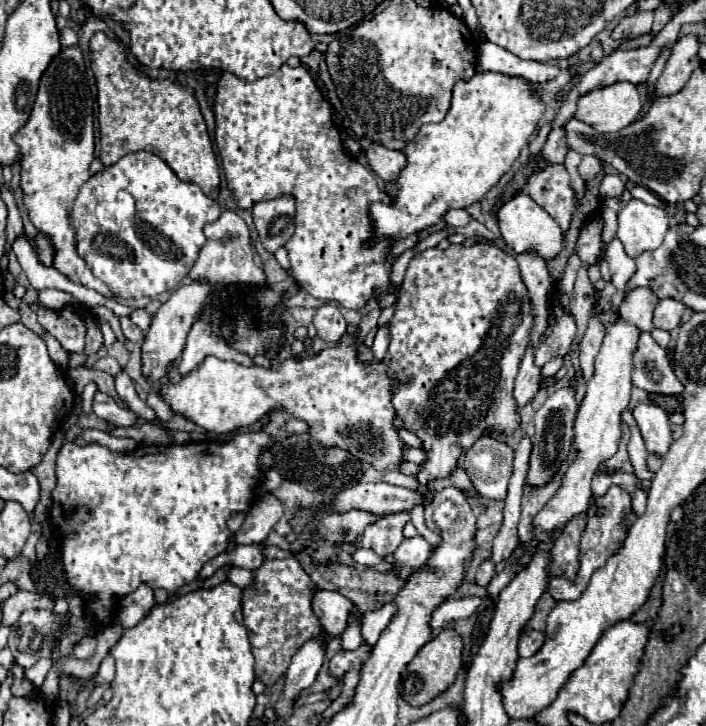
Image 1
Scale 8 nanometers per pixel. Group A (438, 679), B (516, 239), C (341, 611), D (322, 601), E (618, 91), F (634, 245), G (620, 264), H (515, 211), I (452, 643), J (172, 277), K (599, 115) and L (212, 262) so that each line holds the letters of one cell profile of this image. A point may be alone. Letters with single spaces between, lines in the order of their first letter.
A I
B H
C D
E K
F
G
J
L

